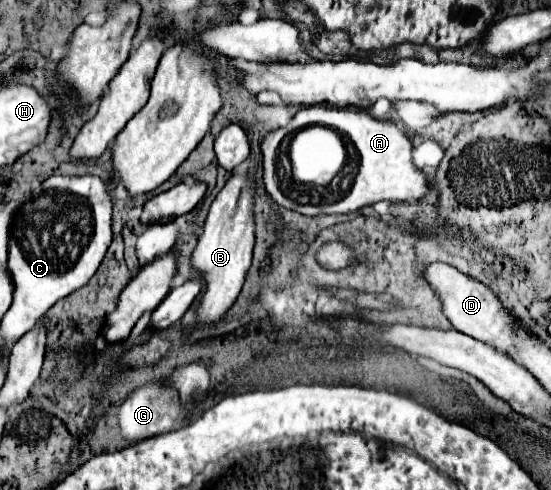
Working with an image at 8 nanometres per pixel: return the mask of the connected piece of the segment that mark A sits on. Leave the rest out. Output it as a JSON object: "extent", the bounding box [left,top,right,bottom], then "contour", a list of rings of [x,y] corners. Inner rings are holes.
{"extent":[262,106,430,216],"contour":[[[306,106],[298,112],[286,128],[278,128],[270,132],[262,140],[262,156],[264,156],[264,186],[268,194],[284,208],[296,210],[306,216],[318,214],[336,214],[336,212],[358,212],[364,206],[372,206],[374,202],[388,200],[388,202],[418,202],[422,200],[430,186],[426,174],[412,162],[412,140],[406,132],[396,126],[392,120],[376,120],[364,110],[348,110],[348,108],[334,108],[334,106]],[[310,124],[326,124],[336,132],[342,132],[354,148],[356,160],[354,166],[342,168],[338,176],[326,188],[314,188],[314,184],[294,182],[290,176],[288,166],[280,166],[278,160],[278,146],[286,134],[292,132],[292,126],[310,126]],[[322,208],[322,212],[320,212]]]}

